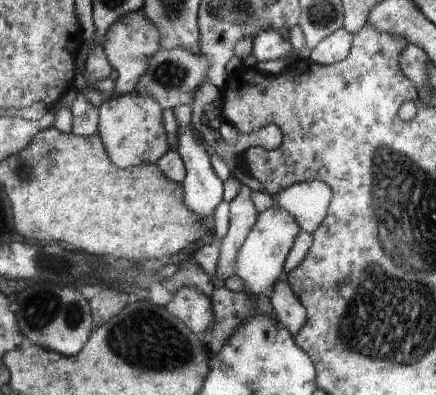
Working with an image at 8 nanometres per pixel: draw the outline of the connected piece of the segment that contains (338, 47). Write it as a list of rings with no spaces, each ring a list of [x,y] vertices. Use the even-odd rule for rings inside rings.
[[[344,26],[328,35],[311,50],[310,59],[323,65],[343,61],[351,51],[353,34]]]

